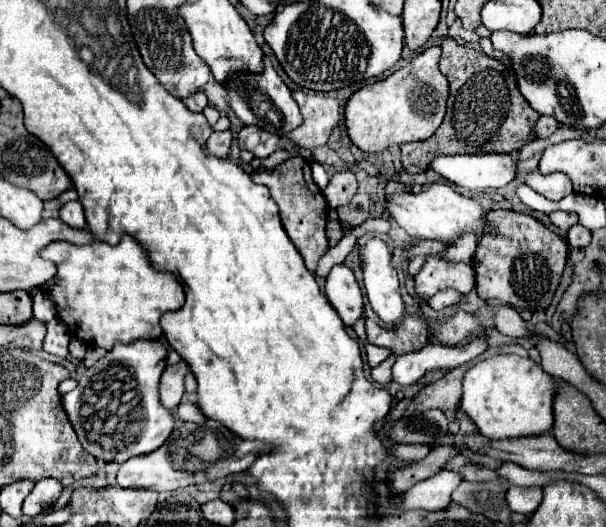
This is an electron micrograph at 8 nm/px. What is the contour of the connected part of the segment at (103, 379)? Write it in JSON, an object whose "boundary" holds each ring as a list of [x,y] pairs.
{"boundary":[[[137,340],[135,344],[115,344],[107,356],[103,356],[95,368],[89,368],[81,378],[75,390],[63,396],[63,408],[77,432],[83,448],[105,462],[125,462],[133,456],[151,454],[157,450],[167,436],[173,432],[173,416],[159,402],[159,378],[167,366],[167,352],[159,340]]]}

